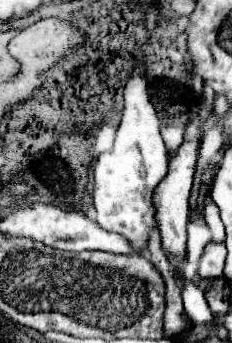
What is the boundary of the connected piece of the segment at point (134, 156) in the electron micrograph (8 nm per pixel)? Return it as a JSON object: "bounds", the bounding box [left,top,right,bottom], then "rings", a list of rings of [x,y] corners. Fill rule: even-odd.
{"bounds":[93,70,169,252],"rings":[[[135,70],[129,84],[125,86],[125,110],[121,126],[117,128],[113,148],[109,152],[99,154],[99,158],[93,164],[93,202],[97,210],[97,222],[105,230],[115,230],[123,238],[127,238],[137,252],[147,250],[149,236],[157,228],[157,210],[153,204],[153,194],[159,182],[165,178],[167,166],[169,152],[159,134],[159,118],[149,100],[145,72]]]}

